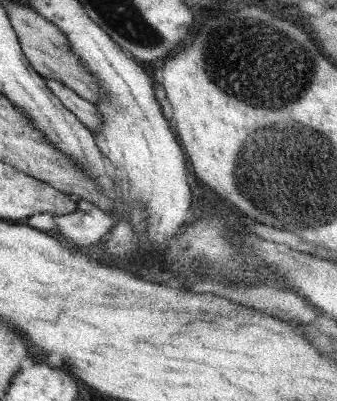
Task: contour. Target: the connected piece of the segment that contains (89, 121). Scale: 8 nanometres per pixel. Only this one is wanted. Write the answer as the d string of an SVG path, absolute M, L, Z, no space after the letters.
M45 78L45 82L53 95L59 98L63 107L67 107L71 113L74 113L87 129L92 132L99 129L99 125L103 123L103 118L100 117L99 108L95 104L83 99L75 91L55 79Z

